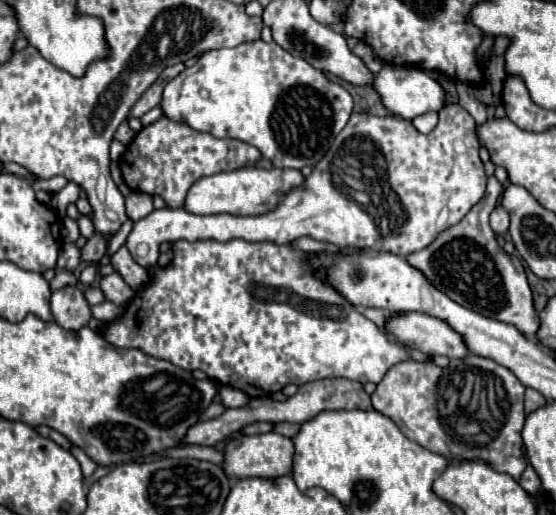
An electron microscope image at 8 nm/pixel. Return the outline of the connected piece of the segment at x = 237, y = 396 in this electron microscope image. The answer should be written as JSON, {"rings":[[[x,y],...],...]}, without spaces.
{"rings":[[[222,386],[220,388],[220,402],[226,406],[226,408],[242,408],[244,404],[248,404],[248,396],[236,388],[228,388],[228,386]]]}

